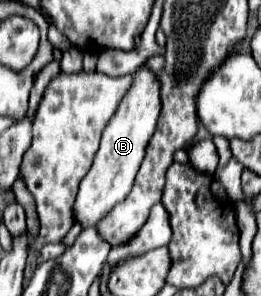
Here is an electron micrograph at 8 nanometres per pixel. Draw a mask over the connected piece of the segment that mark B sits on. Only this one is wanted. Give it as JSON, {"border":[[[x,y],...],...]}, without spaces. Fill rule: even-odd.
{"border":[[[145,63],[133,73],[133,83],[117,107],[115,115],[107,123],[101,139],[101,147],[95,155],[91,171],[85,175],[79,187],[79,195],[75,201],[75,217],[83,223],[83,227],[93,227],[103,215],[107,215],[119,201],[127,197],[131,191],[133,179],[145,157],[145,147],[155,131],[157,115],[161,111],[161,83],[157,83],[157,73],[151,71]]]}

